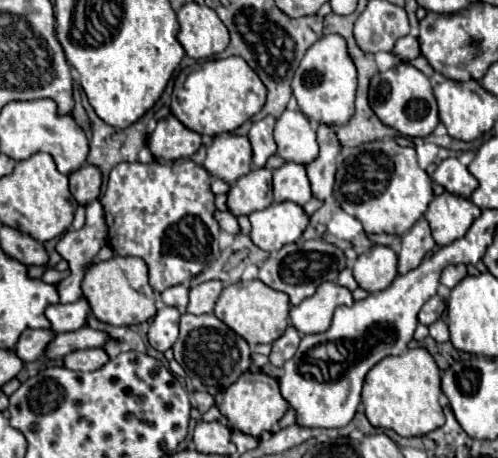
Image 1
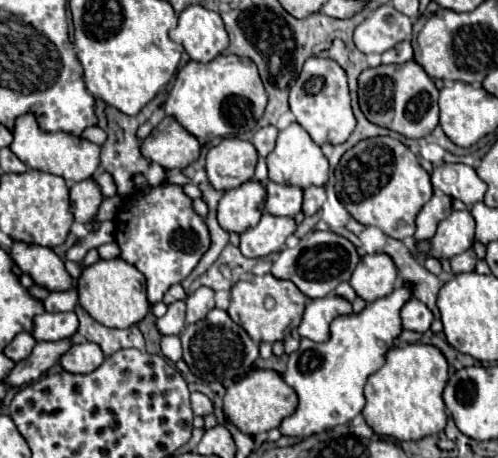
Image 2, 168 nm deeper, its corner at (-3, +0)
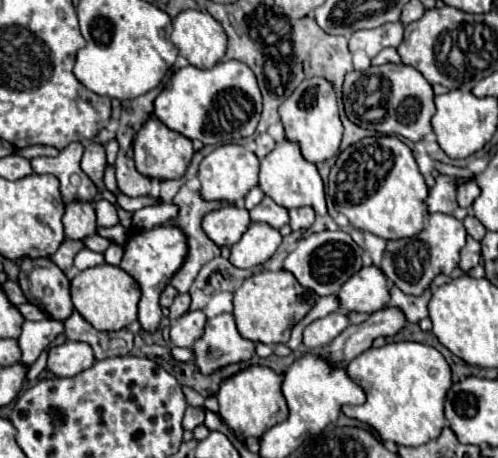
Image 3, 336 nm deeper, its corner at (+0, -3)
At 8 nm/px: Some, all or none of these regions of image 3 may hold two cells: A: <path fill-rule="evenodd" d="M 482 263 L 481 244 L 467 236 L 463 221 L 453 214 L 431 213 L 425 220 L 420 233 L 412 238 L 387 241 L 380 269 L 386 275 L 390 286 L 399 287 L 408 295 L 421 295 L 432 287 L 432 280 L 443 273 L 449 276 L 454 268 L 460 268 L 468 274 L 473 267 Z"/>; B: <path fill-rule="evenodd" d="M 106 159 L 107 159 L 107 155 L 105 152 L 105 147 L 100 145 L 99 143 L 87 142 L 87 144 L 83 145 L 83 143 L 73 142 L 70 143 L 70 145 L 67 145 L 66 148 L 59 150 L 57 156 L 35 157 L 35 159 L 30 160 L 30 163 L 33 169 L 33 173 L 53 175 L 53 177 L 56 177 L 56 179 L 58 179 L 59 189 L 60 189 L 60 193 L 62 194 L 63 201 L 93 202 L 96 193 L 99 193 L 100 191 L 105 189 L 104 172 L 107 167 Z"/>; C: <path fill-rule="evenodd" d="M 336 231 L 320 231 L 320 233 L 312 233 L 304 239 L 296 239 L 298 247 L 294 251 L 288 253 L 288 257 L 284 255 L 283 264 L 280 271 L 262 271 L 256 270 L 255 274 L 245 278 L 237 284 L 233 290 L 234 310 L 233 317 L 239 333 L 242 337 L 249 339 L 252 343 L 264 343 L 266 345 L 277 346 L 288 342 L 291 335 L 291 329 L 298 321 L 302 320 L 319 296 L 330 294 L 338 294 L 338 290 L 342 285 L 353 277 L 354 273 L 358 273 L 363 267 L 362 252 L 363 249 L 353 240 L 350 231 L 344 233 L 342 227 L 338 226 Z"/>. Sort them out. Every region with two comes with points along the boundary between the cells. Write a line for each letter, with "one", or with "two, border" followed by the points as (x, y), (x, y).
A: two, border (467, 236), (458, 253), (457, 267)
B: two, border (84, 145), (79, 160), (79, 167), (94, 183), (98, 192)
C: two, border (281, 269), (287, 270), (303, 286), (311, 289), (318, 296)

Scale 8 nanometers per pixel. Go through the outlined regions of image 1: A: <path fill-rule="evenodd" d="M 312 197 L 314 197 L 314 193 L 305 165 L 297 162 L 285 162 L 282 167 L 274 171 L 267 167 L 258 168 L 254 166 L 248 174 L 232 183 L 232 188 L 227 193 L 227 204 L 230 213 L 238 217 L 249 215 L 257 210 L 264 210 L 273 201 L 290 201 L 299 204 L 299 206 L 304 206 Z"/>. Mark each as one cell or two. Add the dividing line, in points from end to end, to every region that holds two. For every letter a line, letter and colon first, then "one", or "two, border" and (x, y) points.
A: two, border (273, 171), (270, 187), (273, 200)

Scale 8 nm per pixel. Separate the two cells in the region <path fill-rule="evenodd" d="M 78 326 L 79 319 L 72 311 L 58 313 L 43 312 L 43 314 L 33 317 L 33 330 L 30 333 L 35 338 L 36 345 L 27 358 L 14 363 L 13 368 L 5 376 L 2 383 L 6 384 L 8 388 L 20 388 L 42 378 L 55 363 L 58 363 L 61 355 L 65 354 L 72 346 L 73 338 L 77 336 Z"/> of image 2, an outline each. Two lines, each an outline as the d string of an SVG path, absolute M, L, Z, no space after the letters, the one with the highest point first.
M72 311L43 312L33 317L33 330L30 332L36 343L57 342L77 336L79 319Z
M73 339L57 342L39 342L27 358L14 363L2 381L8 388L20 388L35 380L39 380L47 371L58 363L61 355L65 354L72 346Z

